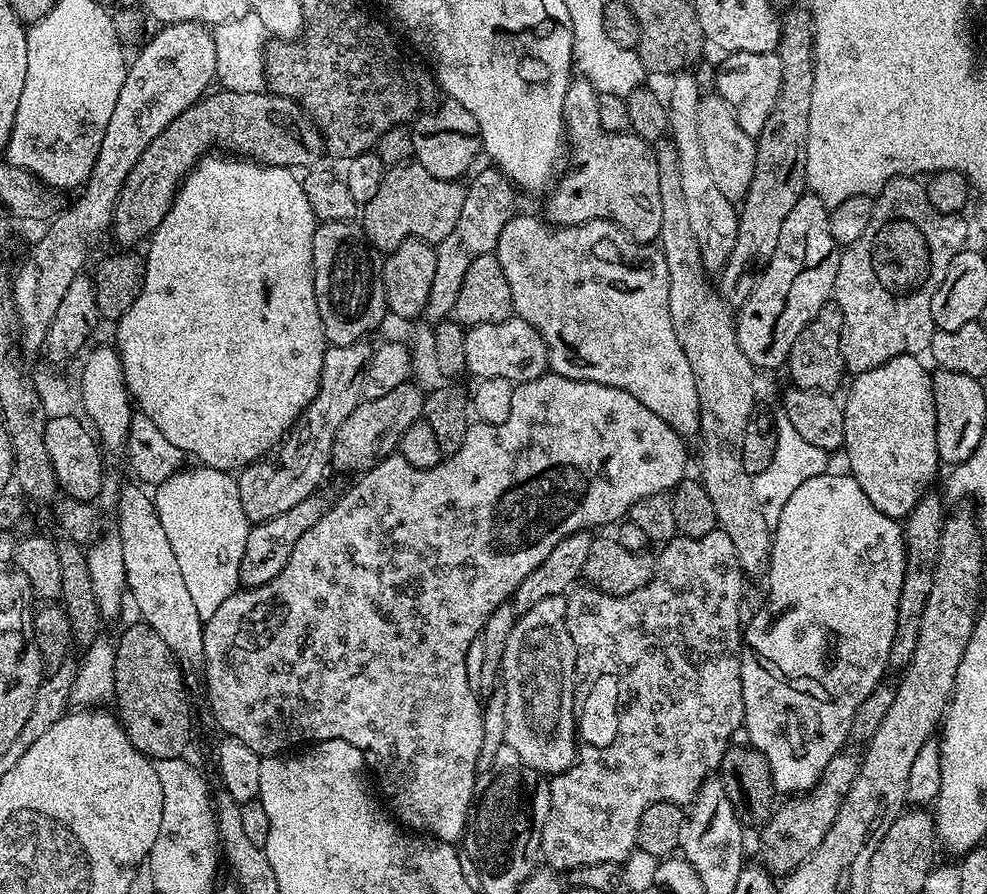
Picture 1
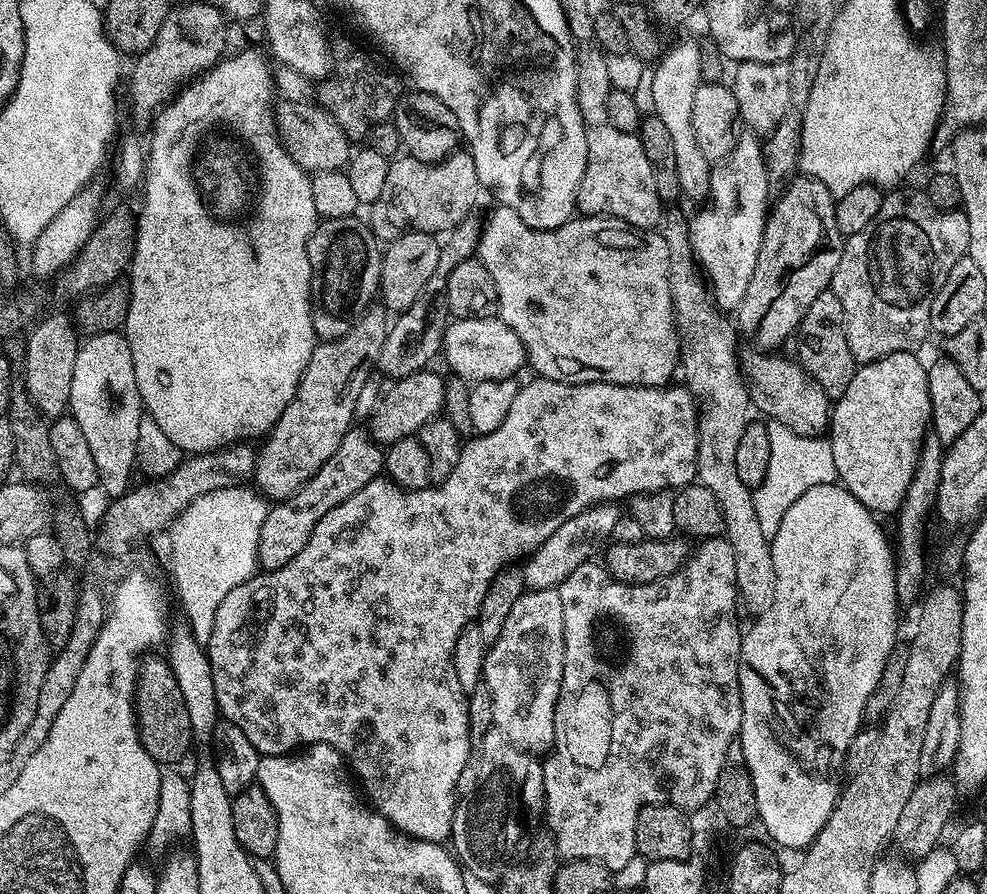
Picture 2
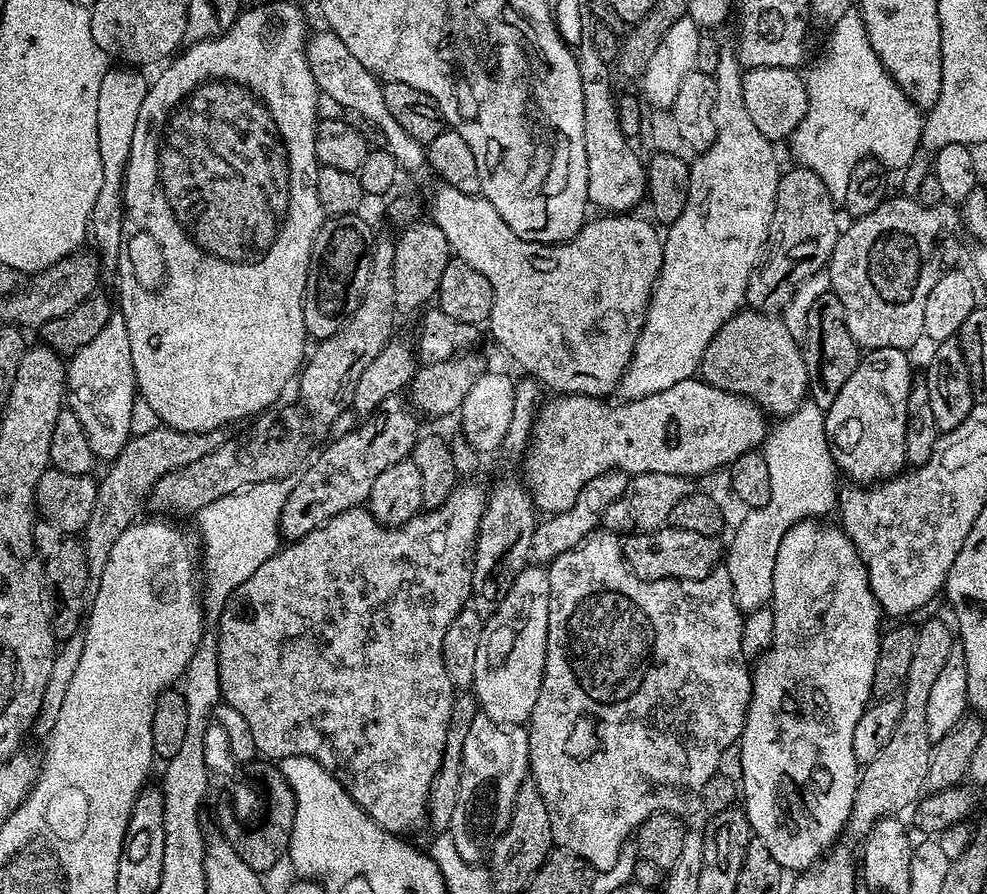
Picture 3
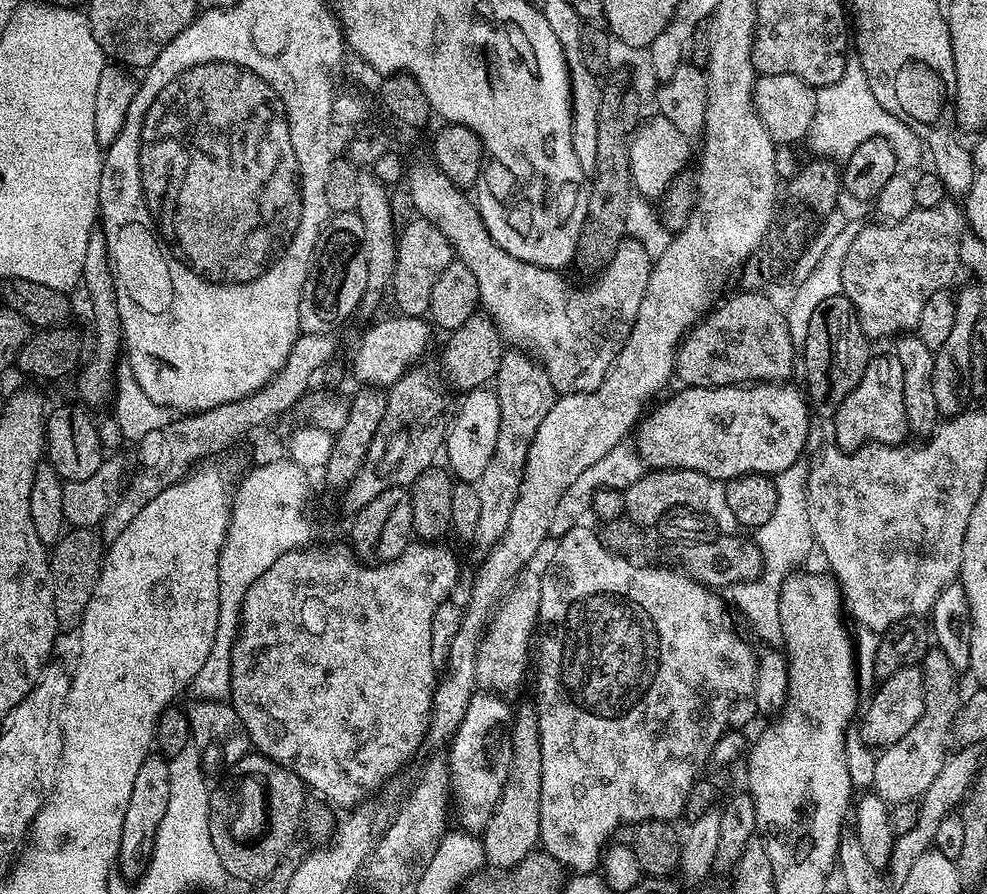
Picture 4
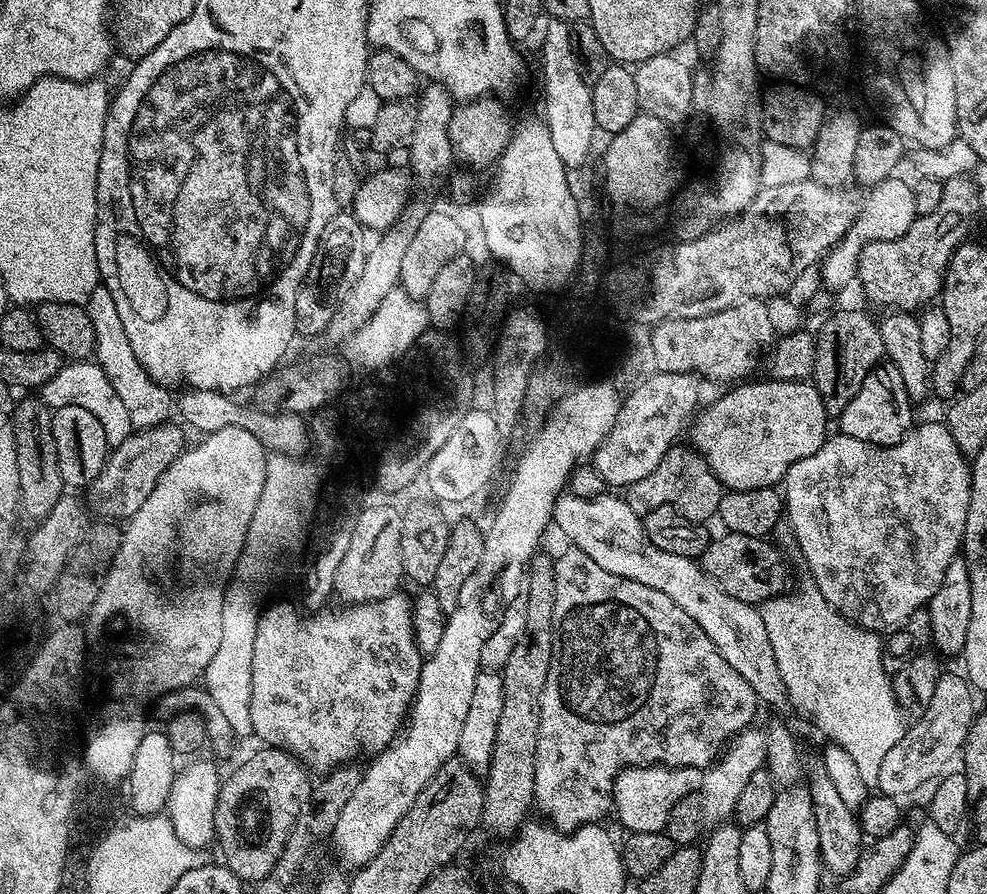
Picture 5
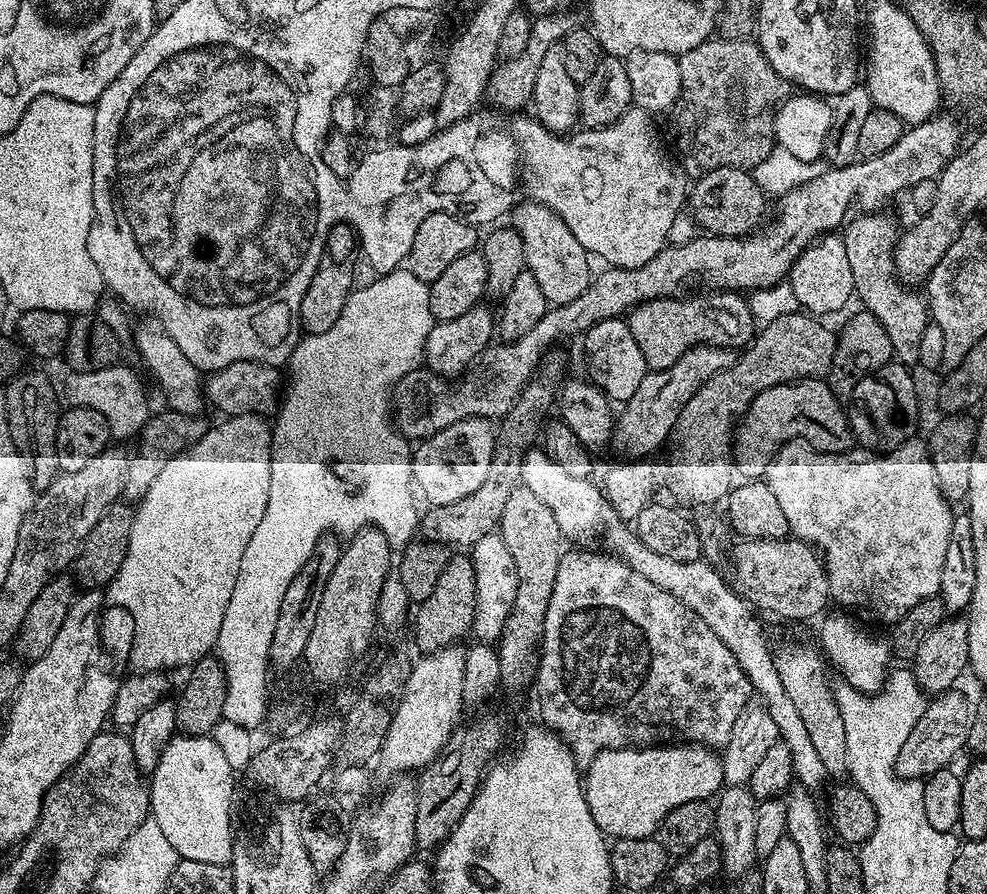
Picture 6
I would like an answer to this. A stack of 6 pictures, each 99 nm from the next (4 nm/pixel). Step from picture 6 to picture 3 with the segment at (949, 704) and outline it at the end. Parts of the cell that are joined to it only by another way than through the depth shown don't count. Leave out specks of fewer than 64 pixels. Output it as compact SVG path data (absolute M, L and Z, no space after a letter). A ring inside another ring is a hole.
M928 620L924 625L919 625L914 659L910 661L910 674L906 674L902 689L904 709L898 730L894 730L894 738L886 742L886 750L882 750L882 754L878 754L878 758L874 758L874 762L859 773L854 806L846 825L847 835L867 837L877 820L900 814L907 804L907 808L915 805L925 791L924 783L928 777L934 743L926 730L926 698L930 698L930 690L954 643L954 632L949 628L940 620Z

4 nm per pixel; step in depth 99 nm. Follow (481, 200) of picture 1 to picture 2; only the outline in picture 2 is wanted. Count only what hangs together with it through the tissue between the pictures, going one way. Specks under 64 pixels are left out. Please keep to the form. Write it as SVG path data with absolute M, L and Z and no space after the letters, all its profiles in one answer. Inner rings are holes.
M469 218L461 222L457 228L447 233L446 243L441 247L440 257L438 258L438 270L430 282L426 282L426 290L405 312L399 313L391 321L388 329L388 337L380 351L378 368L381 368L386 375L391 378L409 376L415 372L425 371L432 359L439 357L442 352L444 342L444 332L450 323L450 313L442 299L444 287L448 281L450 270L458 266L458 262L466 262L473 259L480 243L481 225L475 224L475 219Z

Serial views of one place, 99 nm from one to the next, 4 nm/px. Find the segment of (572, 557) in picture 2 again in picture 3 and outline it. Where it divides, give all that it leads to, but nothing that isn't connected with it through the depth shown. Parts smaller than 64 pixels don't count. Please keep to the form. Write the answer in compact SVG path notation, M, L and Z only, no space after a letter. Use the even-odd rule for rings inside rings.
M607 472L586 482L586 486L582 486L578 498L574 498L574 504L570 506L570 510L549 515L537 523L532 539L531 559L547 566L562 554L573 552L575 548L580 547L593 532L600 528L600 519L606 506L610 506L610 502L615 500L624 499L624 491L629 479L627 472Z

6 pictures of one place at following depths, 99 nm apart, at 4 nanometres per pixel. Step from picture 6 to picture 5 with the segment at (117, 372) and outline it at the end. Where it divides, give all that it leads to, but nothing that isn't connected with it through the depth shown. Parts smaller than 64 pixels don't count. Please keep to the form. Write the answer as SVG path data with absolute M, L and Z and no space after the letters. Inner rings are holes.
M72 360L65 363L54 378L50 378L50 381L43 384L38 390L38 395L53 411L61 409L62 406L85 407L101 423L109 449L121 445L134 431L126 406L119 399L110 380L106 378L105 371L95 361Z

